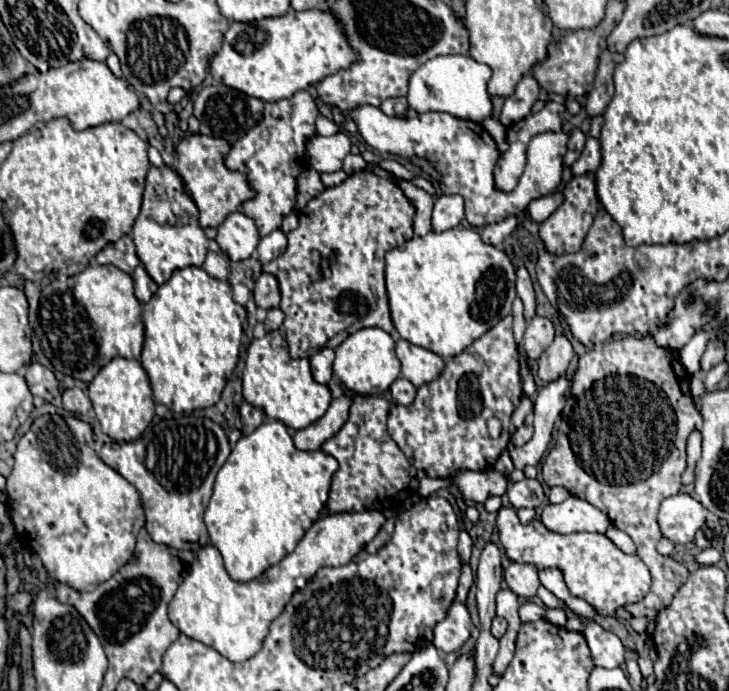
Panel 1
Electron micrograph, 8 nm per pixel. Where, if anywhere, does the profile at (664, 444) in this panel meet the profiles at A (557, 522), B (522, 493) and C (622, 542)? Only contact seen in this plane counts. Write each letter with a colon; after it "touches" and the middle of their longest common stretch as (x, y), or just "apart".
A: touches (601, 511)
B: apart
C: touches (628, 535)

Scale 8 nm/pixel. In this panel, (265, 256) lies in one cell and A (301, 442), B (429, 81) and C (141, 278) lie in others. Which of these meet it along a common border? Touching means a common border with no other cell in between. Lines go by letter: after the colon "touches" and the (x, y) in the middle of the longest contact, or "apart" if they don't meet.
A: apart
B: apart
C: apart

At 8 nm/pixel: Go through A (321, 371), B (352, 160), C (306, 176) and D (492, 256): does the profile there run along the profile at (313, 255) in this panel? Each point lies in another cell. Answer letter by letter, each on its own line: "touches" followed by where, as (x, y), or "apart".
A: touches (320, 349)
B: touches (356, 171)
C: touches (311, 199)
D: touches (384, 280)

